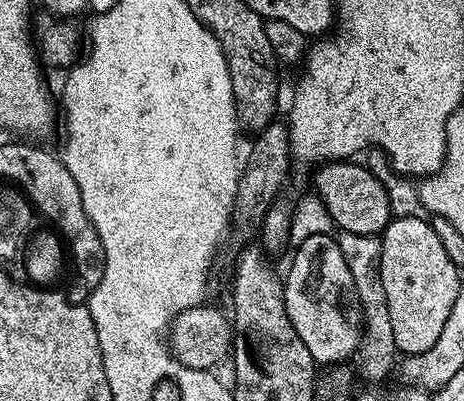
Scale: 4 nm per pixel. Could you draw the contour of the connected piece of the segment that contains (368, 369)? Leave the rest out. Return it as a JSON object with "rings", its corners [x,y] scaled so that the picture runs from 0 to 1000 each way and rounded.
{"rings":[[[735,576],[724,589],[724,601],[731,611],[731,631],[739,631],[739,651],[748,651],[748,671],[756,671],[756,691],[765,701],[769,738],[778,753],[778,791],[782,798],[774,868],[778,925],[804,953],[797,958],[813,960],[819,945],[834,943],[845,925],[849,933],[860,905],[860,878],[851,860],[851,830],[843,820],[843,781],[834,771],[834,731],[825,731],[821,599],[810,586]]]}

